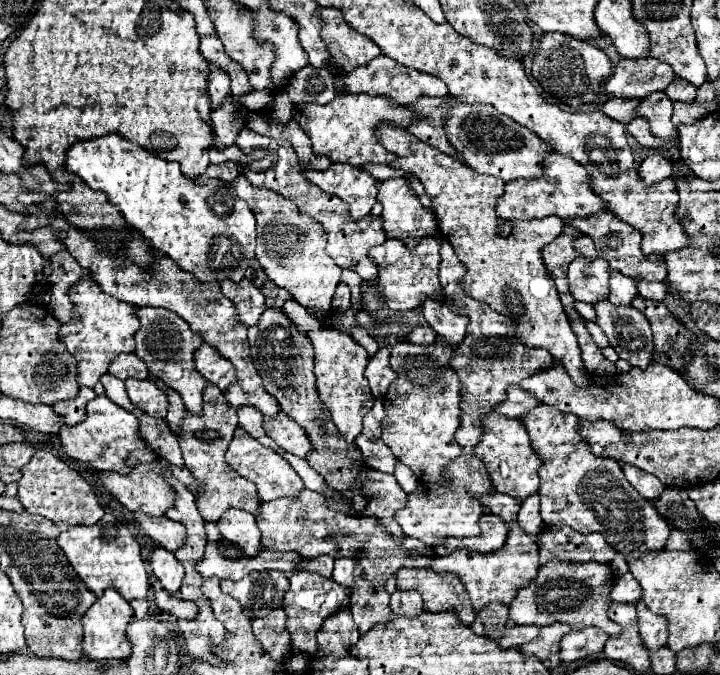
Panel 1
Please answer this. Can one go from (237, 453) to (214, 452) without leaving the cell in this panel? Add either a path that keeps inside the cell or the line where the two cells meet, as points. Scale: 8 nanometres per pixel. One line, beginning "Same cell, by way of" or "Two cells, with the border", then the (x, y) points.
Two cells, with the border (239, 425), (226, 450), (225, 459), (241, 477), (256, 485), (256, 492), (262, 502)

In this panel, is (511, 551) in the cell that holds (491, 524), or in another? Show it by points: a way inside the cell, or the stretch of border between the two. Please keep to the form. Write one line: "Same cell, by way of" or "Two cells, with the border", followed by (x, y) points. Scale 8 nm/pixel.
Two cells, with the border (447, 556), (461, 549), (491, 554), (504, 545), (508, 537), (509, 524), (502, 520), (500, 516), (485, 513)

